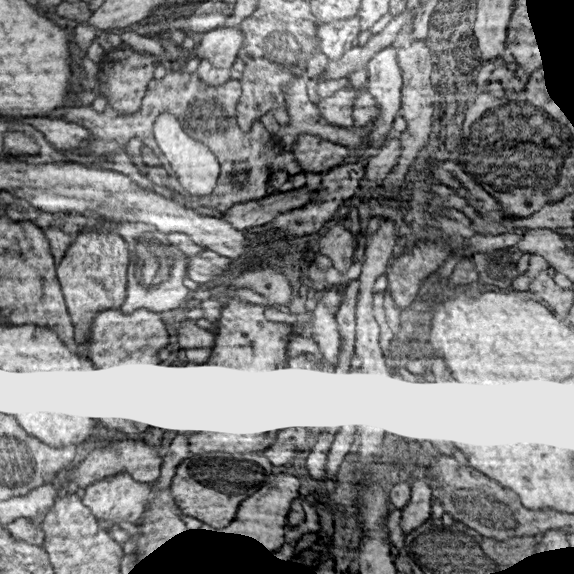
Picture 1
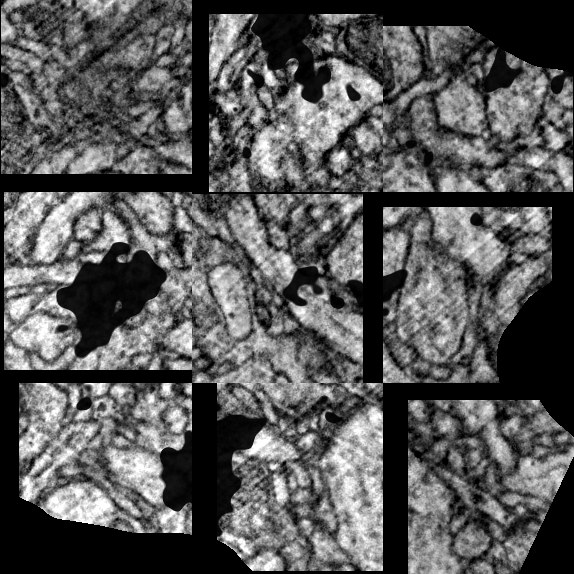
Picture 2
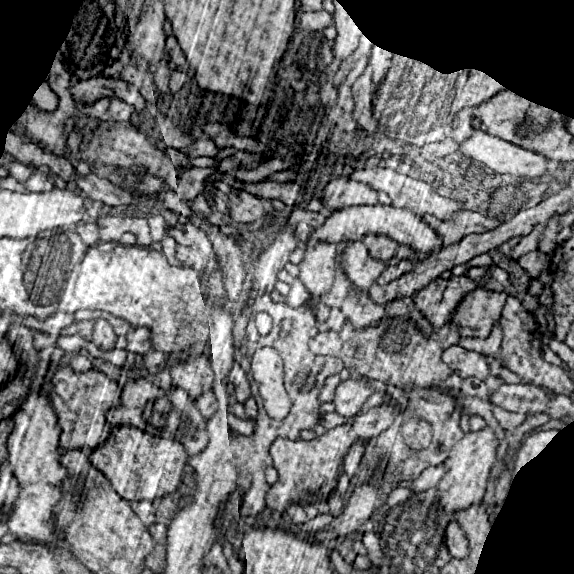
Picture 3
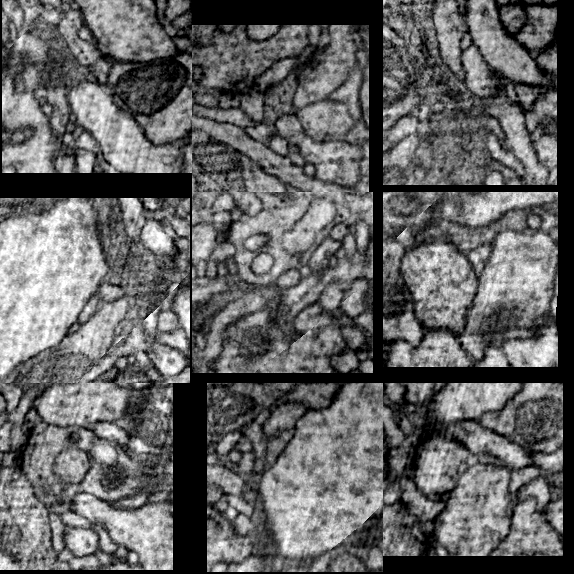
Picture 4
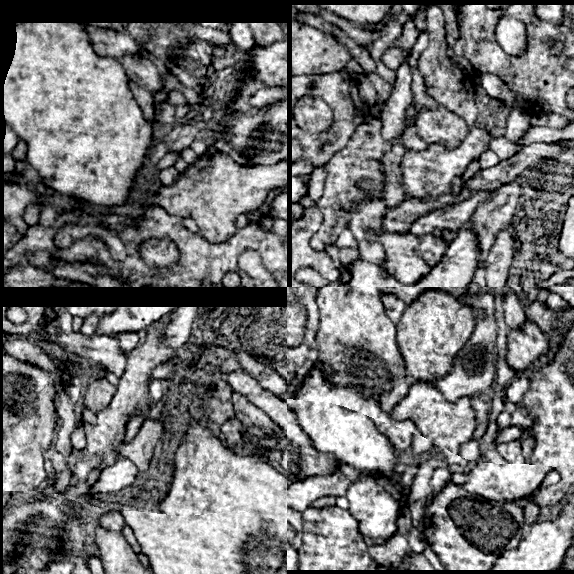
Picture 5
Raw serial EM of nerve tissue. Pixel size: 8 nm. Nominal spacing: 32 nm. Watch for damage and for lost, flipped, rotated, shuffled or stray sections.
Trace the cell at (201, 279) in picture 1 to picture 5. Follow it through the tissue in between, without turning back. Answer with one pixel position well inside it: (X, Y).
(524, 347)

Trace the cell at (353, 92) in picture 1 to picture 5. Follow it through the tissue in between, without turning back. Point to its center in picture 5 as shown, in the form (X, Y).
(401, 262)

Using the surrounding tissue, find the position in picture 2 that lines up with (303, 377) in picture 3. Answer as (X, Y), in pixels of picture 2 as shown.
(201, 312)

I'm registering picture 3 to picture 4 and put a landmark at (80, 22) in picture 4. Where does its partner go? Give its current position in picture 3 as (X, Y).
(137, 242)

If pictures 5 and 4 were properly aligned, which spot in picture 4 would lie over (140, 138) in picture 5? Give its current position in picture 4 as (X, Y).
(274, 489)

